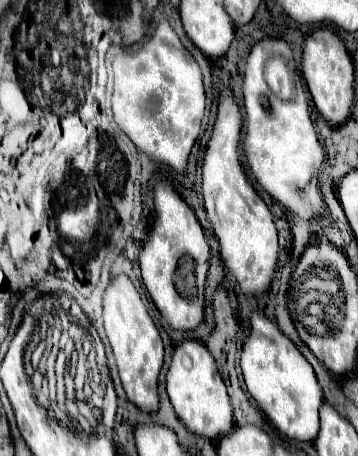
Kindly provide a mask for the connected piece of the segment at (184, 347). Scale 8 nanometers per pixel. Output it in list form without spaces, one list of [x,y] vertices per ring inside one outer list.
[[[183,341],[175,347],[165,385],[177,417],[185,423],[185,427],[191,433],[207,439],[217,439],[223,433],[229,433],[229,429],[233,429],[233,407],[225,383],[217,371],[215,359],[205,347],[205,343]]]

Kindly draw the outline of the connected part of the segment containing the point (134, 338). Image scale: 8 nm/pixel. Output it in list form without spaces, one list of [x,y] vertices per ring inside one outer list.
[[[117,275],[111,279],[105,297],[103,297],[103,325],[107,339],[111,343],[119,377],[123,383],[123,389],[131,403],[135,403],[143,411],[157,411],[159,409],[159,397],[157,397],[157,379],[163,365],[163,343],[161,335],[141,299],[135,285],[127,275]]]

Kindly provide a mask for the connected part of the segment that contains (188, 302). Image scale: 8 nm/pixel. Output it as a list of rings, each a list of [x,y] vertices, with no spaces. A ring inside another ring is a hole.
[[[159,181],[153,189],[153,203],[155,203],[155,223],[153,223],[153,229],[149,233],[149,237],[145,239],[143,243],[143,249],[141,249],[141,257],[139,257],[139,263],[141,263],[141,277],[143,277],[143,283],[147,287],[147,293],[151,295],[153,303],[157,305],[159,313],[165,317],[165,321],[173,327],[173,329],[179,329],[179,331],[191,331],[191,329],[197,329],[199,323],[203,321],[203,285],[205,285],[205,275],[207,275],[207,269],[209,269],[209,257],[211,257],[211,249],[209,249],[209,243],[207,243],[207,237],[203,233],[203,227],[201,223],[197,221],[195,213],[191,211],[191,207],[181,199],[181,195],[173,189],[171,183],[167,181]]]

